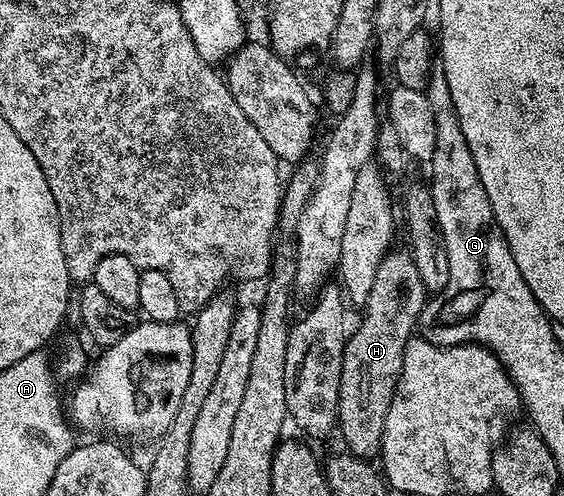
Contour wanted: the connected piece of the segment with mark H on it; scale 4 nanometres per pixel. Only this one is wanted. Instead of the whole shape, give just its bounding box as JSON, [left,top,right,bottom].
[337,247,427,459]

